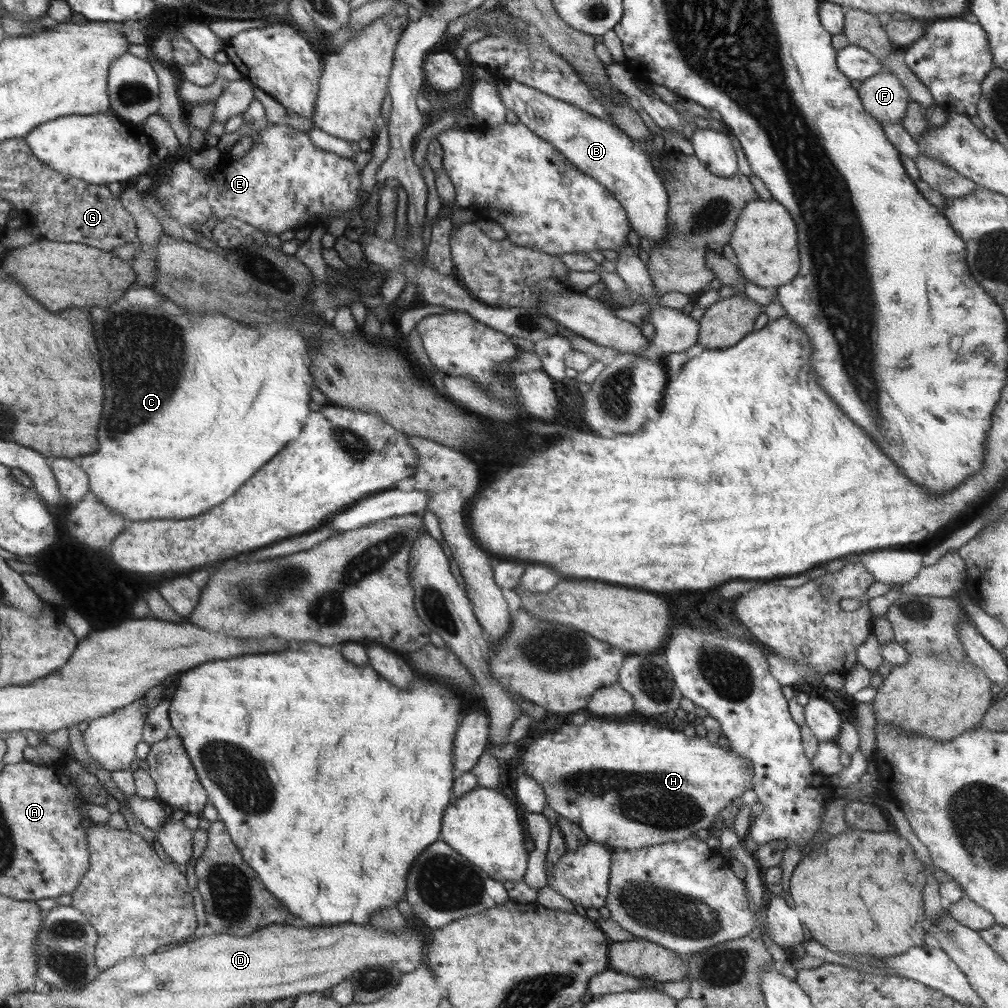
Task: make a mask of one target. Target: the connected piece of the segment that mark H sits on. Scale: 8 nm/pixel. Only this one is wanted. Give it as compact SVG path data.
M589 716L585 724L580 726L570 724L563 721L555 728L549 730L546 734L542 733L540 738L536 738L533 742L527 744L518 756L524 773L530 775L546 793L547 805L556 811L560 817L578 825L582 828L584 834L591 842L596 842L607 847L612 847L612 851L640 851L646 847L664 845L670 842L681 842L688 838L695 837L697 831L701 828L709 828L718 820L718 814L731 803L739 803L740 798L746 790L752 788L751 784L751 764L747 758L740 756L732 749L726 750L720 747L718 741L710 742L706 737L694 736L688 738L684 732L680 732L678 728L664 728L664 726L656 726L650 722L637 722L636 720L626 720L626 722L618 722L614 720L606 720L606 717Z

